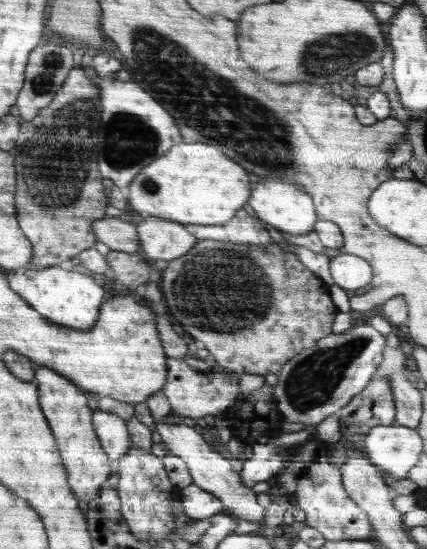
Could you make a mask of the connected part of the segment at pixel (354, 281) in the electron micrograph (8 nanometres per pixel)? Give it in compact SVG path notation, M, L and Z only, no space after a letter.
M340 254L330 259L330 274L334 285L355 291L372 282L372 264L354 254Z

